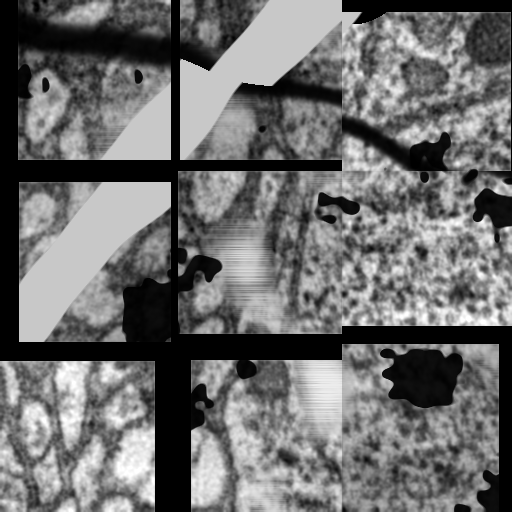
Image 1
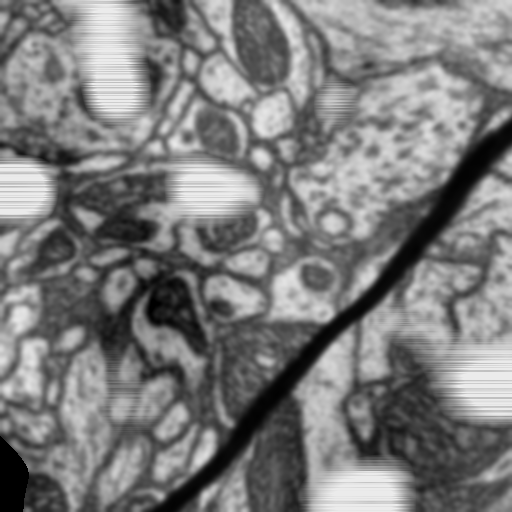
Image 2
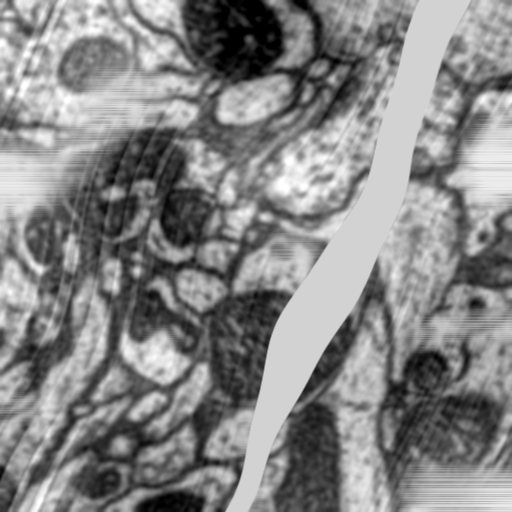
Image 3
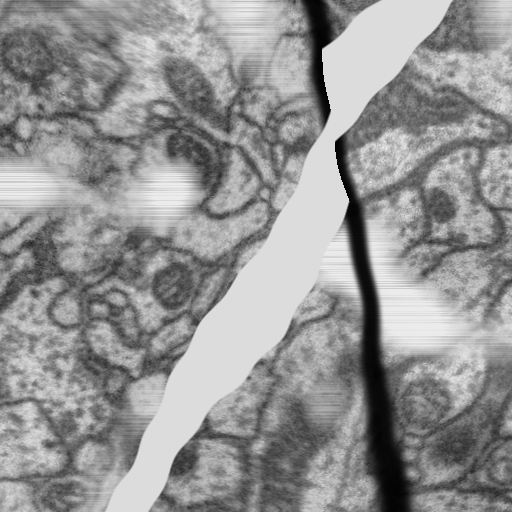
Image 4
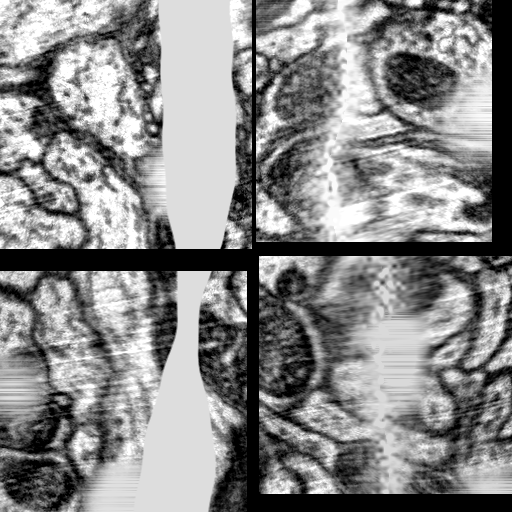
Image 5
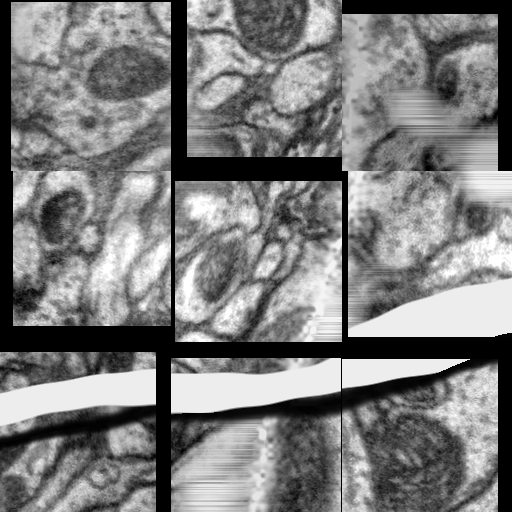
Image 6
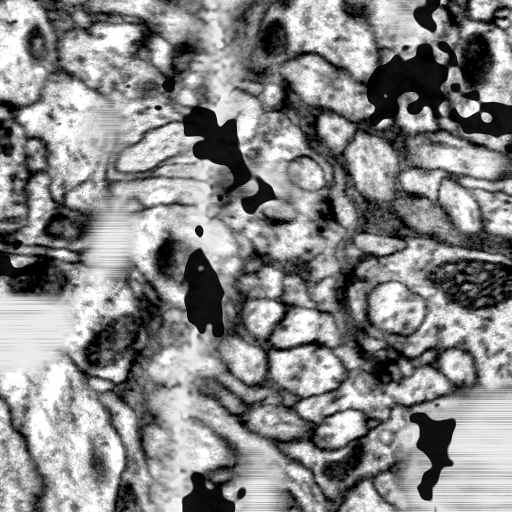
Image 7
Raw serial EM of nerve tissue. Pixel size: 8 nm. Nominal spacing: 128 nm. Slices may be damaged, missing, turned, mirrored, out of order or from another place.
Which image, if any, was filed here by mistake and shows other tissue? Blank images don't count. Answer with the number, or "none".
1

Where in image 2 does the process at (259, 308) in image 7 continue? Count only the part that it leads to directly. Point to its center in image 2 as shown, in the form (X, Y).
(253, 265)

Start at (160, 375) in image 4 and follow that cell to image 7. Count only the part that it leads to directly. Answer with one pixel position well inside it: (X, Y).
(334, 432)

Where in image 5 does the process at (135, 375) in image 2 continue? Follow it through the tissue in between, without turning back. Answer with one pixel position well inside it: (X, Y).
(450, 354)

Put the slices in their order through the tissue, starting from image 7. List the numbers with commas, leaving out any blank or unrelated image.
7, 6, 3, 2, 5, 4

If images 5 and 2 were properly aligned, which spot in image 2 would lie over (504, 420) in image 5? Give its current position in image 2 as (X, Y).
(72, 429)

